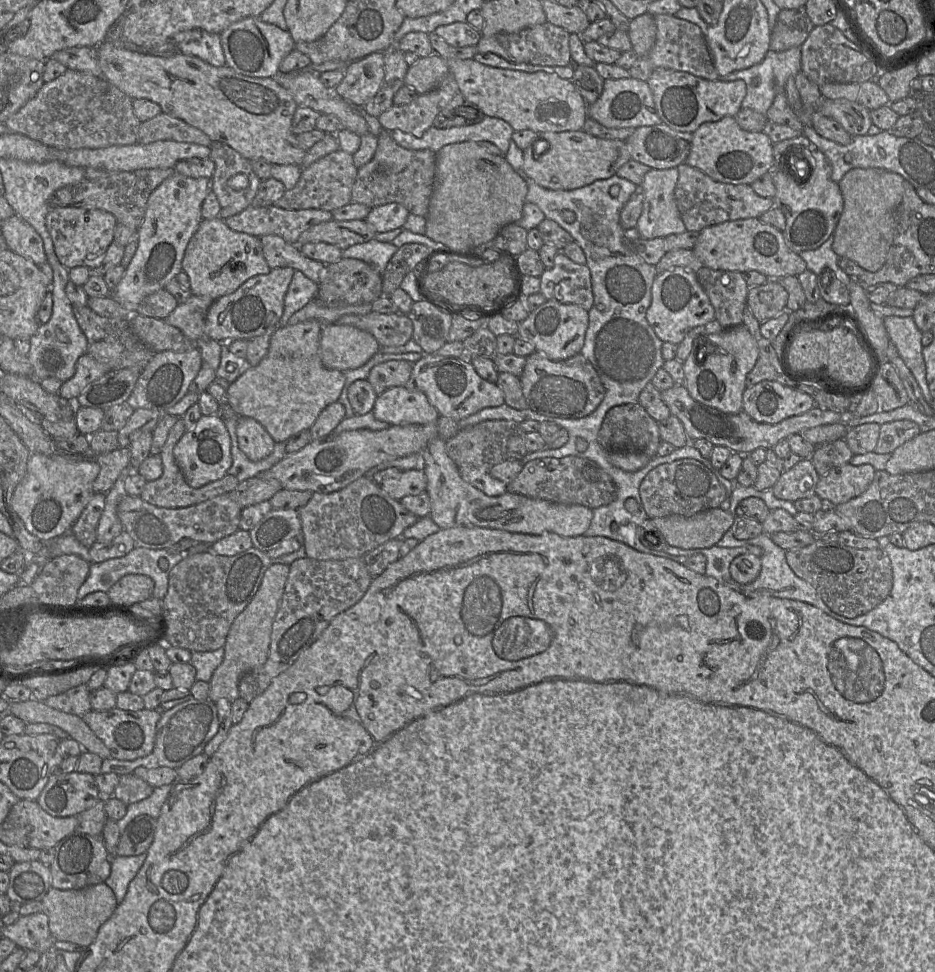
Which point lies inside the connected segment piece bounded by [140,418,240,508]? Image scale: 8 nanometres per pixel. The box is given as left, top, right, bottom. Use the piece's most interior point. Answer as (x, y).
(171, 490)

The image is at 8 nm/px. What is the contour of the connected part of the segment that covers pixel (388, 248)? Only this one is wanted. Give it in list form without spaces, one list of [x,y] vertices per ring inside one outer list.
[[[372,239],[368,242],[352,245],[342,251],[344,258],[359,259],[375,268],[382,276],[388,262],[397,252],[398,247],[391,242]]]

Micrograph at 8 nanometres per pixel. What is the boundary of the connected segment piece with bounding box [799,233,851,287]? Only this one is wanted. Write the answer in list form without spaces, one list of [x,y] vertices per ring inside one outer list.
[[[834,233],[817,249],[802,251],[799,255],[806,262],[807,269],[817,276],[825,269],[831,270],[837,279],[848,287],[851,279],[838,264],[840,257],[832,249],[833,241]]]

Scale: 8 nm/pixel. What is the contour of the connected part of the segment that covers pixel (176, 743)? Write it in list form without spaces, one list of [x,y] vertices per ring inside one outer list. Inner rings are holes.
[[[189,698],[188,700],[183,701],[170,709],[163,710],[161,712],[161,717],[156,724],[154,748],[150,754],[134,760],[119,760],[113,758],[103,759],[101,774],[114,773],[119,776],[126,775],[133,773],[139,766],[146,768],[169,767],[176,770],[189,759],[203,753],[206,744],[217,733],[218,727],[219,722],[215,703],[210,699],[197,700],[195,698]]]

